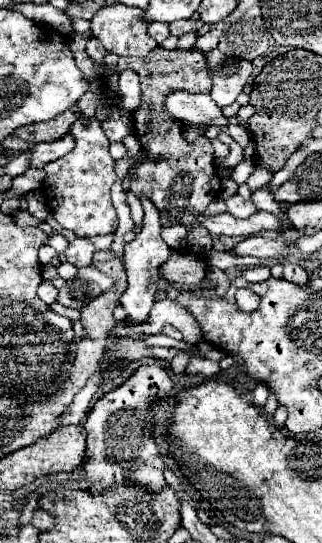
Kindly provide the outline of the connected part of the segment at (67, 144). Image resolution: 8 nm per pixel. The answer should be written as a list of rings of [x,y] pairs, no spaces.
[[[68,132],[66,136],[54,140],[54,142],[42,142],[38,146],[32,148],[32,160],[30,160],[30,166],[32,168],[42,168],[44,164],[52,162],[52,160],[58,160],[60,156],[68,154],[72,148],[74,148],[74,136]]]

